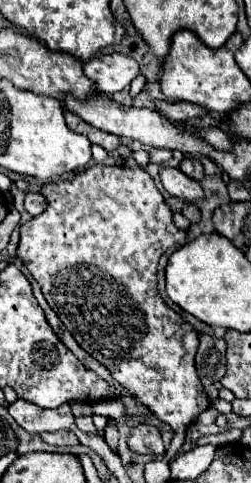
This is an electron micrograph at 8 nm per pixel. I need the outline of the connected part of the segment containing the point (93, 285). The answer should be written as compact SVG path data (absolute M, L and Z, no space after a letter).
M93 165L73 181L43 185L39 193L45 197L47 207L41 215L21 225L17 257L41 285L49 307L57 313L75 341L105 365L113 379L125 387L137 403L173 429L171 447L162 459L169 463L185 441L187 425L209 407L207 393L195 371L199 333L187 325L179 313L169 309L157 291L159 259L169 247L185 243L187 231L175 227L171 207L157 191L149 173L141 167Z

